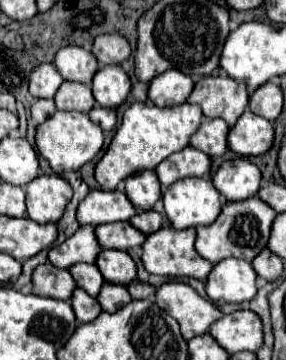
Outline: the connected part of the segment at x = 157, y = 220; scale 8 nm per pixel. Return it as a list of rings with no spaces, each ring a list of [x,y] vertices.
[[[144,210],[144,212],[138,212],[136,216],[132,216],[130,224],[144,234],[152,234],[152,232],[160,230],[162,216],[156,210]]]

